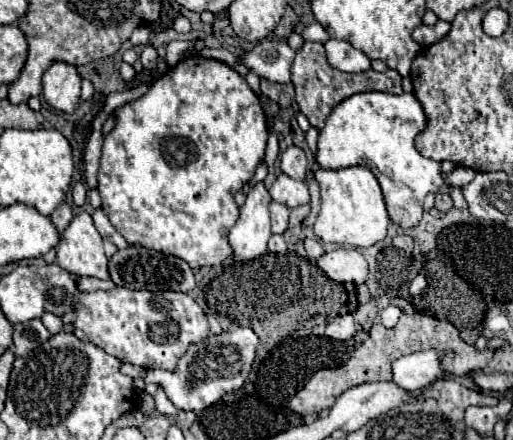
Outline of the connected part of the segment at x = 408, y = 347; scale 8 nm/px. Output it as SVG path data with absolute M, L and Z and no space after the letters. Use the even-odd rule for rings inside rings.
M403 313L401 319L397 321L397 325L393 329L383 327L381 323L375 323L369 329L369 337L367 341L363 341L351 355L351 359L343 365L333 369L321 369L317 371L309 383L289 401L289 407L299 413L299 415L311 415L311 413L319 413L321 409L325 409L325 401L333 401L337 399L343 391L363 385L363 383L373 383L373 381L389 381L389 371L391 371L391 363L395 359L399 359L401 355L409 355L415 351L425 351L425 349L441 349L443 351L443 369L453 373L453 375L461 375L467 371L477 371L481 367L485 367L495 351L477 351L473 345L467 345L455 325L451 325L449 321L441 321L437 317L431 315L423 315L423 313L413 313L407 315Z

